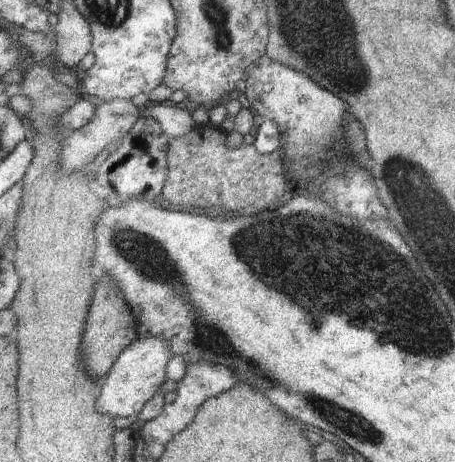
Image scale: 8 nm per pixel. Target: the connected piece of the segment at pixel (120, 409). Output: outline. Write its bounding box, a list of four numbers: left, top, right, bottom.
[98,336,174,417]

